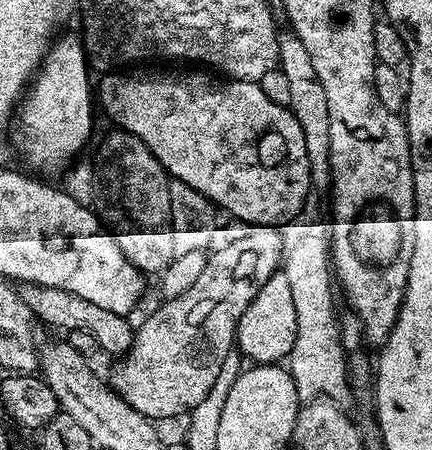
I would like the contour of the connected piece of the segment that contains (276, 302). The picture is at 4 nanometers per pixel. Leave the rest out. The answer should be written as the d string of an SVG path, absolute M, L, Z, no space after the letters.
M282 271L274 273L257 291L257 299L249 303L245 315L241 315L237 334L237 349L246 360L256 365L273 365L290 358L291 348L297 339L297 307L293 307L293 294L289 279Z

